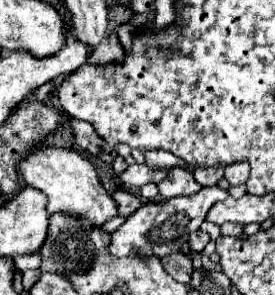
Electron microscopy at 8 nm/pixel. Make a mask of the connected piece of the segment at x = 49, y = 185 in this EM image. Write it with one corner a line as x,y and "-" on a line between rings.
60,147
36,149
20,161
18,171
26,185
46,193
48,213
64,211
70,215
82,215
82,217
88,217
94,225
104,225
106,221
116,217
116,203
98,181
96,167
92,165
92,161
88,161
76,151
68,151

